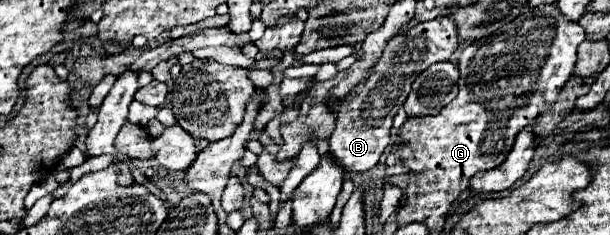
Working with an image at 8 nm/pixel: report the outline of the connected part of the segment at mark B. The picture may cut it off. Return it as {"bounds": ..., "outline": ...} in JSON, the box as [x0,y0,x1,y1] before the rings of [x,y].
{"bounds":[329,17,459,173],"outline":[[[437,17],[433,21],[419,23],[411,31],[399,35],[399,39],[403,39],[399,41],[399,47],[391,47],[389,39],[379,63],[373,67],[375,75],[367,75],[345,99],[333,103],[331,107],[331,111],[337,115],[337,125],[329,139],[329,155],[347,173],[363,173],[379,163],[379,157],[389,145],[393,117],[399,113],[407,95],[411,93],[411,83],[429,65],[437,61],[449,61],[459,47],[457,27],[449,17]]]}

